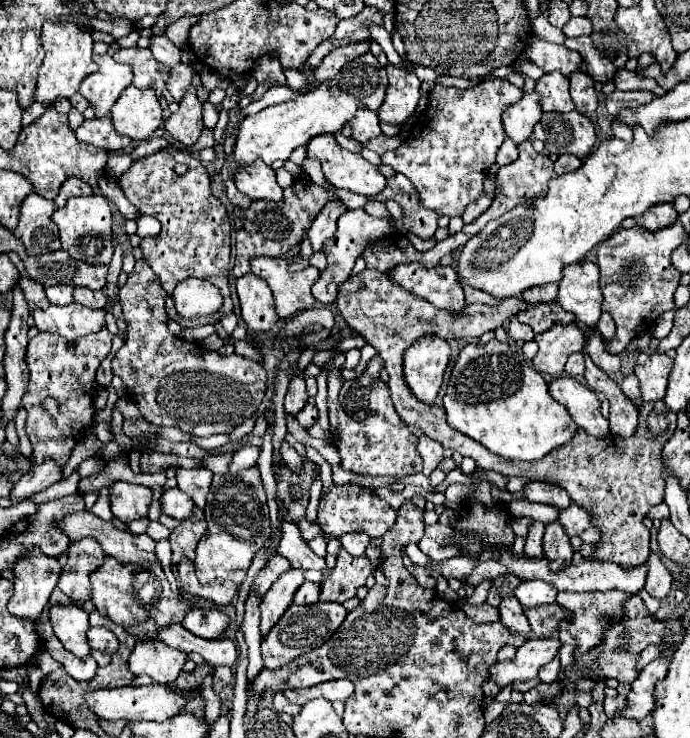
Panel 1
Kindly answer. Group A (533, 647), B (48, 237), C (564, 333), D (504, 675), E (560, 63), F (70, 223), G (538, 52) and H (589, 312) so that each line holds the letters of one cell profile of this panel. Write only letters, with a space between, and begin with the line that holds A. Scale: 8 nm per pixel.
A D
B
C
E G
F
H

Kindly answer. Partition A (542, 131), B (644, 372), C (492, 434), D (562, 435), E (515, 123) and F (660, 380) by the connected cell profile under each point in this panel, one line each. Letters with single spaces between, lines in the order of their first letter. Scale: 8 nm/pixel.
A
B F
C D
E

